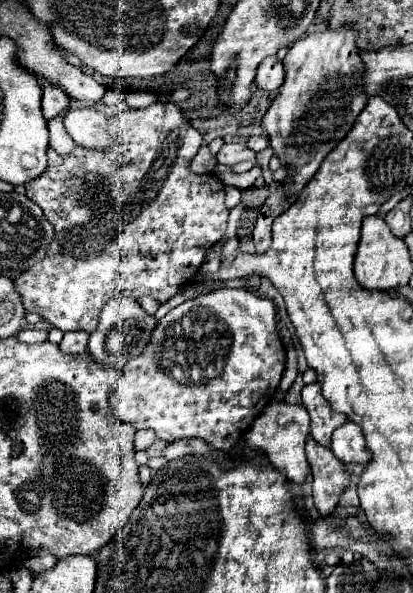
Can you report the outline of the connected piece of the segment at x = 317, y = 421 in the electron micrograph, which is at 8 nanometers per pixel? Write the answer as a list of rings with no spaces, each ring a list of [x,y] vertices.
[[[312,382],[302,388],[302,404],[310,412],[310,430],[312,438],[322,444],[330,446],[330,434],[334,428],[342,426],[348,418],[344,414],[338,414],[330,408],[328,400],[322,396],[320,384]]]

